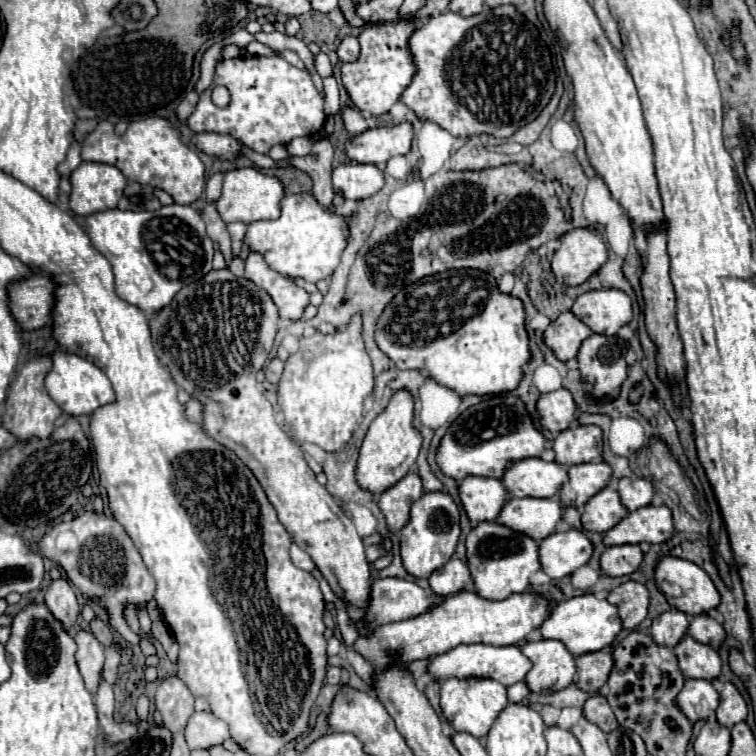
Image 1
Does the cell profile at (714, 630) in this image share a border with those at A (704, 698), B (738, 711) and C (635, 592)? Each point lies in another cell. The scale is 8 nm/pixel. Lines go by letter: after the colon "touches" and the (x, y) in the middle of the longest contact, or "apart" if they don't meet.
A: apart
B: apart
C: apart

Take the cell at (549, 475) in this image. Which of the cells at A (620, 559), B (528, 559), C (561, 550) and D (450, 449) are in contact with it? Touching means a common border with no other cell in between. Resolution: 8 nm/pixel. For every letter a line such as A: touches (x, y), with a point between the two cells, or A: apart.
A: apart
B: apart
C: apart
D: touches (516, 460)

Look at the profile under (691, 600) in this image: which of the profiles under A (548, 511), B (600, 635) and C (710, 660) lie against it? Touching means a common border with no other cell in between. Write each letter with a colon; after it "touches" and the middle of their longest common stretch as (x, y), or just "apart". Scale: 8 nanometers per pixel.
A: apart
B: apart
C: apart

